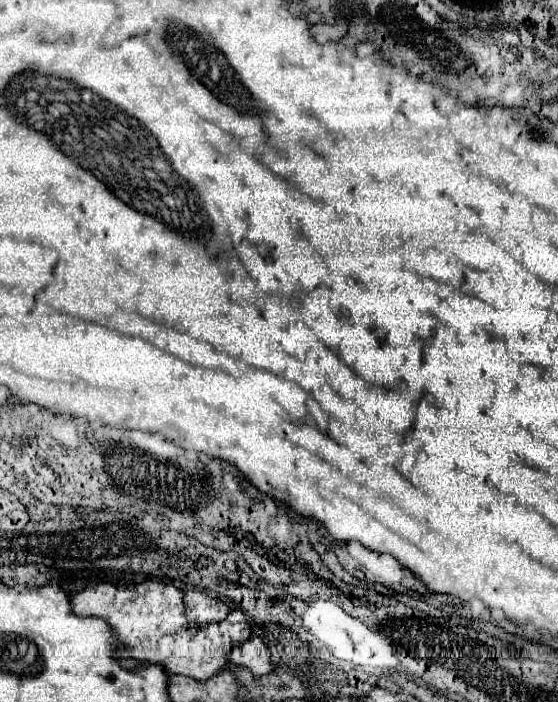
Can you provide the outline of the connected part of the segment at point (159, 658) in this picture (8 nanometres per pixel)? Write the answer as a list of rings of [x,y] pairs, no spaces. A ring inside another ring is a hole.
[[[163,581],[139,583],[135,593],[111,583],[89,583],[73,597],[71,605],[73,613],[79,617],[99,617],[109,623],[117,643],[117,657],[157,663],[171,673],[193,677],[197,681],[207,681],[209,675],[221,671],[221,667],[227,665],[231,647],[251,635],[251,625],[239,609],[233,609],[229,617],[219,623],[191,627],[185,617],[181,591]]]

